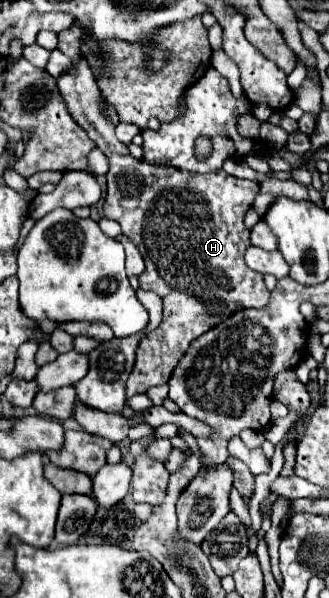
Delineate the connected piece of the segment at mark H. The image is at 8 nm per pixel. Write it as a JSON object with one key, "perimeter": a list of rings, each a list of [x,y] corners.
{"perimeter":[[[84,57],[72,61],[70,71],[58,77],[58,89],[78,121],[108,157],[110,171],[104,217],[122,225],[122,233],[138,247],[146,271],[138,277],[144,291],[154,291],[164,301],[164,315],[158,329],[150,331],[136,351],[136,365],[126,383],[128,397],[144,393],[148,387],[168,383],[174,367],[188,345],[214,325],[222,323],[236,309],[264,307],[270,291],[262,275],[246,267],[244,251],[250,247],[244,213],[254,203],[260,185],[238,179],[224,169],[212,173],[178,171],[134,159],[128,147],[114,135],[114,125],[102,111],[96,77]]]}

